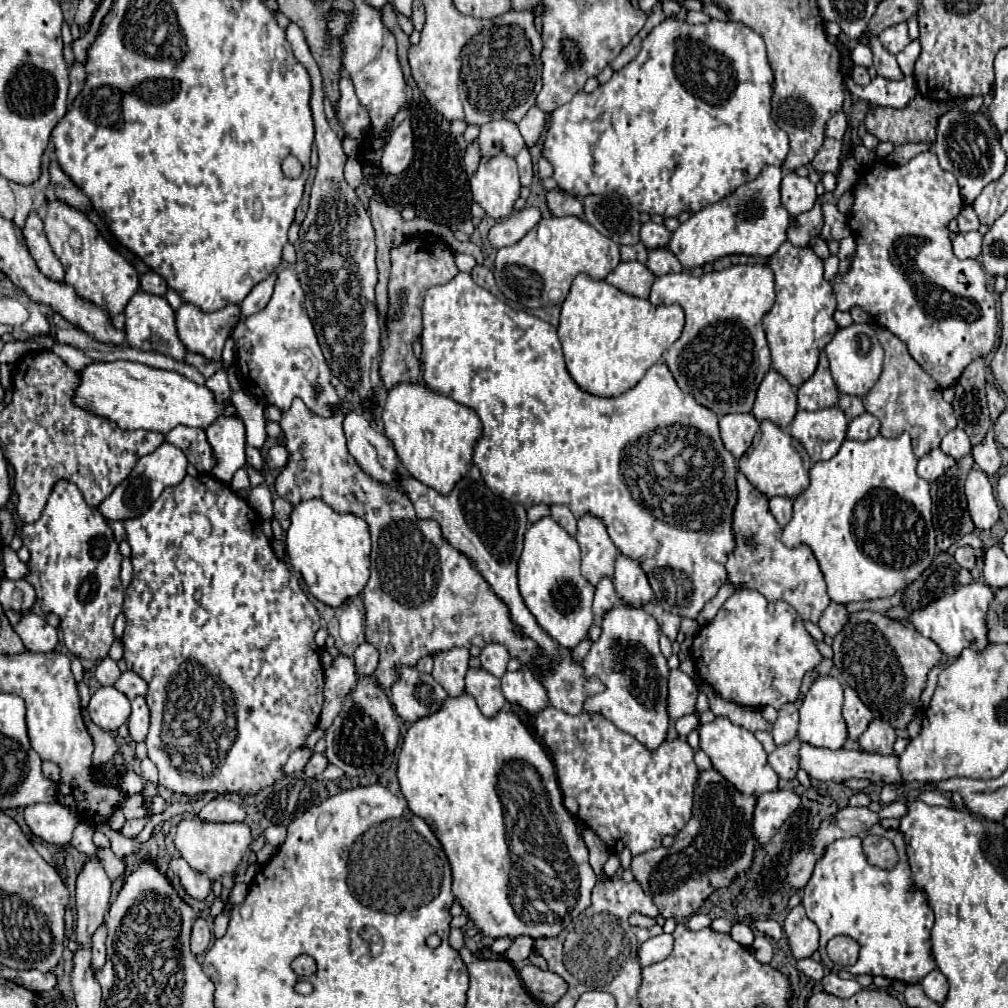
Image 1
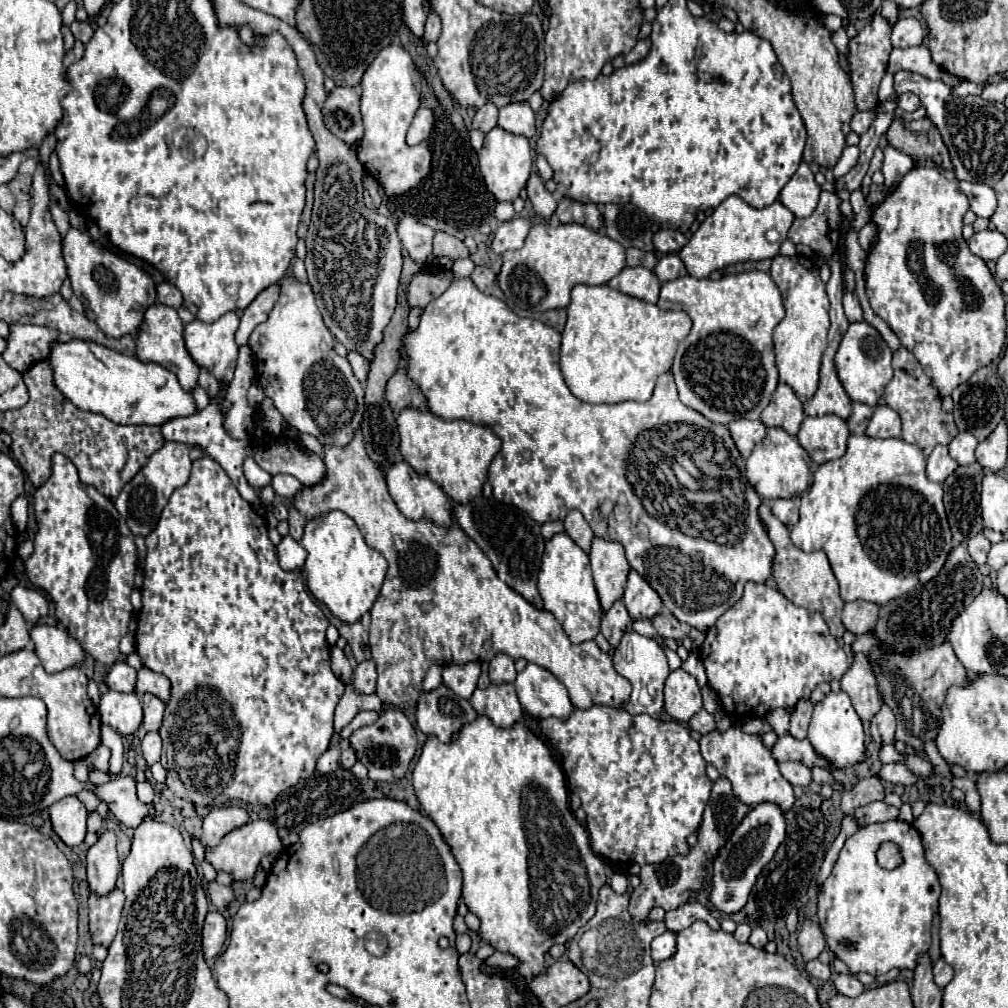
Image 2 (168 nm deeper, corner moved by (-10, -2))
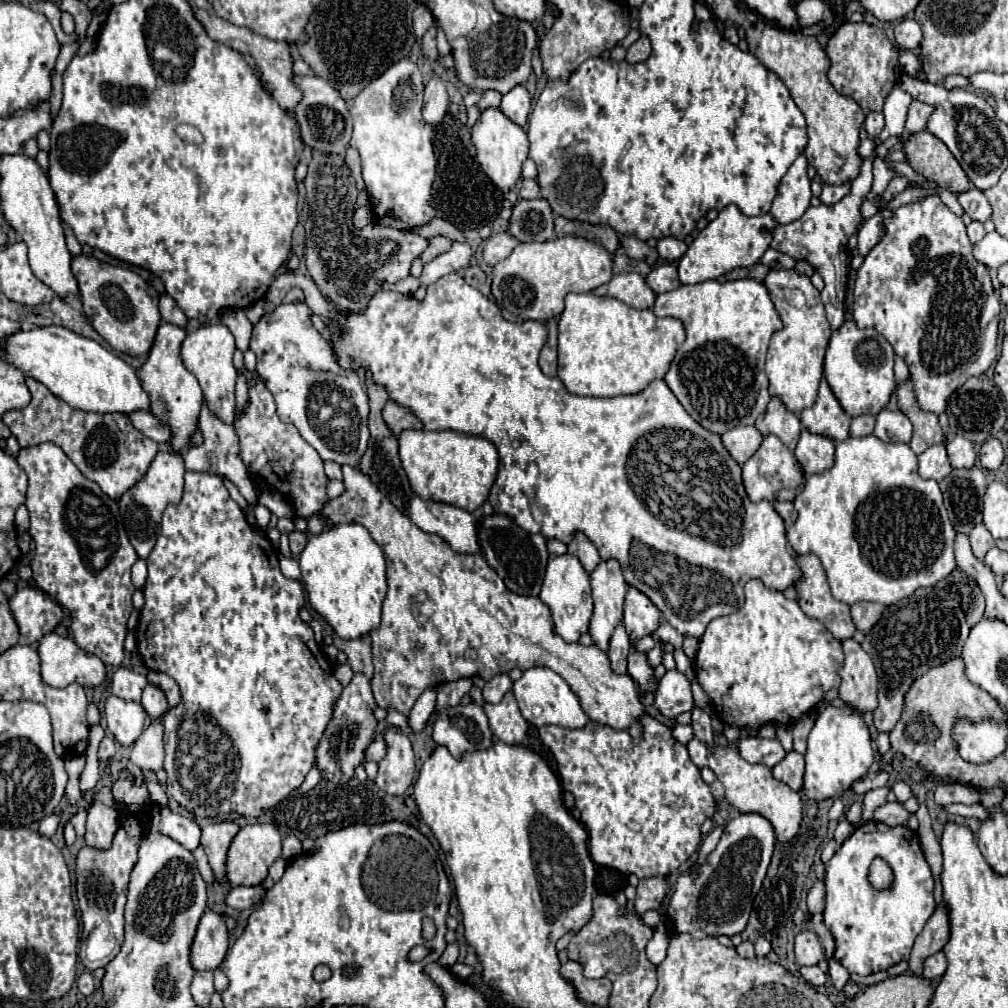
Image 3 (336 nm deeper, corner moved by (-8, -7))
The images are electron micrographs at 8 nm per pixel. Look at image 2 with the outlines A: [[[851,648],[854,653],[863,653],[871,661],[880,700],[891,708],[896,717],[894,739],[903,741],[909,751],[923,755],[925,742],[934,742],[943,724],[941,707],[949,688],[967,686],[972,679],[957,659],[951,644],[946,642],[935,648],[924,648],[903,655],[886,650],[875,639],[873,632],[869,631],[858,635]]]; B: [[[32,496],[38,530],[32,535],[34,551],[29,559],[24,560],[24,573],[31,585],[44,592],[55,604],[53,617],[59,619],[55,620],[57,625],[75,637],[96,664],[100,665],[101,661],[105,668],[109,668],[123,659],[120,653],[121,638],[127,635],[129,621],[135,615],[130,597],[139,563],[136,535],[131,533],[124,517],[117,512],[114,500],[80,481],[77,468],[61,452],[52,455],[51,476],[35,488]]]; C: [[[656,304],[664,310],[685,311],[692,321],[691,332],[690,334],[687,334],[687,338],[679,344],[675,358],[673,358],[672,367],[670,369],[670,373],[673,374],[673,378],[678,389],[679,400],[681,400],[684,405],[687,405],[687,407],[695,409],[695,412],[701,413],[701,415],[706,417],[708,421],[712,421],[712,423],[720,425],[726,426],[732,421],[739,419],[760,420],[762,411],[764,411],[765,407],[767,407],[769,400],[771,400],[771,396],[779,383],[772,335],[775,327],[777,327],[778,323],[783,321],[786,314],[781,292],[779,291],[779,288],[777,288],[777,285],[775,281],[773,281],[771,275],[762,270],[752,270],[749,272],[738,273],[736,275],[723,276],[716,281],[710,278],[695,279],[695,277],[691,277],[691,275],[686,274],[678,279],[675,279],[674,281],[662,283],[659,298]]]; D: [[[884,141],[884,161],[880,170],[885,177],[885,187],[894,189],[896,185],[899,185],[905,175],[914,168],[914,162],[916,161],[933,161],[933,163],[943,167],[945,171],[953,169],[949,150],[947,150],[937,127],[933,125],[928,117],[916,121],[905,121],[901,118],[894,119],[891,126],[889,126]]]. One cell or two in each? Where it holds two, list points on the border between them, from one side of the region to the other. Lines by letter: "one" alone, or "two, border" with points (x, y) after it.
A: one
B: one
C: one
D: two, border (885, 143), (905, 152), (914, 161)

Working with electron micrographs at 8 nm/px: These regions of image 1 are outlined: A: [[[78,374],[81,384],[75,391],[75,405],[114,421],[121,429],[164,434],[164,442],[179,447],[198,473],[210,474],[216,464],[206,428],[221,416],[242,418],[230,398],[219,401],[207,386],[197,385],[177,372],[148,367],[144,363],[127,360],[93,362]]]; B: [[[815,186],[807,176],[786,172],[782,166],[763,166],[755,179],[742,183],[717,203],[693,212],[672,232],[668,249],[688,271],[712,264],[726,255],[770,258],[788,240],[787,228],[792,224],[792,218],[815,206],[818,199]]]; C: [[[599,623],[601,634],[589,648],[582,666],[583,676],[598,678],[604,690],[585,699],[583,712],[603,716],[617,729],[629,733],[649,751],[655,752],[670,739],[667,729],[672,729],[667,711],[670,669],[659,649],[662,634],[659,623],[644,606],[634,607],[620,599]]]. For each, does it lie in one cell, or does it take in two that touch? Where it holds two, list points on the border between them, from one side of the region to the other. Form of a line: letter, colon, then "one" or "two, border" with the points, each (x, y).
A: two, border (204, 430), (198, 427), (178, 424), (164, 434)
B: two, border (785, 171), (780, 183), (780, 203), (792, 217)
C: one

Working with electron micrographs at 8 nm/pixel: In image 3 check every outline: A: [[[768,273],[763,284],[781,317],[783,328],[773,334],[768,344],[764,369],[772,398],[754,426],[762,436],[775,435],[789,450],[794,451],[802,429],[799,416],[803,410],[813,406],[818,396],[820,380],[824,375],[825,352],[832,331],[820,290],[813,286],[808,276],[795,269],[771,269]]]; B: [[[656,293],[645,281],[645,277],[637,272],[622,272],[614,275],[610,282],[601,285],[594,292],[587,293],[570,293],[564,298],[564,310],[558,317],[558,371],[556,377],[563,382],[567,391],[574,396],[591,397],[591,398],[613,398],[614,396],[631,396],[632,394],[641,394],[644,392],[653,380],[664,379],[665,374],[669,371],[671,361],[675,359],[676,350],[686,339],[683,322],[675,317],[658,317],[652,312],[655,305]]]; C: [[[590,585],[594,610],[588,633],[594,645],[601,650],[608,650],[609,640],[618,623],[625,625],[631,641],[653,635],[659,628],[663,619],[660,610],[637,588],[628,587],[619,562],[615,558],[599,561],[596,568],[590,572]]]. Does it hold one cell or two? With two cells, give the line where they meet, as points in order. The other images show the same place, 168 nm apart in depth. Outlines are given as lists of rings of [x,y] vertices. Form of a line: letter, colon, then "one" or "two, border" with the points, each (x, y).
A: two, border (772, 397), (777, 397), (789, 410), (798, 416)
B: two, border (593, 292), (610, 295), (632, 307), (651, 309)
C: two, border (628, 587), (623, 598), (622, 622)

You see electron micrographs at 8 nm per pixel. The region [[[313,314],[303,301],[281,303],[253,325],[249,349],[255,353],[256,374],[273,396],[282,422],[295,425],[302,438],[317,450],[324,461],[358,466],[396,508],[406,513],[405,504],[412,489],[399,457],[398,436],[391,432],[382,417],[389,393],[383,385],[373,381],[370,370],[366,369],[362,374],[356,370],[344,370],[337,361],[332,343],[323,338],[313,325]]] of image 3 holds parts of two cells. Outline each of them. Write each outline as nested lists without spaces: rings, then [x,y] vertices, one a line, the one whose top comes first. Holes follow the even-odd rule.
[[[303,301],[281,303],[253,325],[249,349],[255,353],[256,374],[273,396],[277,414],[282,422],[295,425],[302,438],[317,450],[324,461],[358,466],[368,448],[370,438],[370,405],[363,374],[356,370],[344,370],[337,361],[337,353],[332,343],[323,338],[313,325],[313,314],[311,308]]]
[[[366,369],[362,374],[370,405],[370,414],[368,417],[370,438],[368,448],[362,456],[358,467],[361,469],[362,473],[367,474],[367,476],[371,478],[374,485],[381,490],[382,494],[385,494],[385,496],[389,498],[389,501],[391,501],[396,508],[406,513],[405,504],[412,494],[412,489],[399,457],[398,436],[395,436],[395,434],[391,432],[391,429],[387,426],[382,417],[383,407],[385,407],[387,399],[389,399],[389,393],[387,393],[383,385],[373,381],[370,370]]]

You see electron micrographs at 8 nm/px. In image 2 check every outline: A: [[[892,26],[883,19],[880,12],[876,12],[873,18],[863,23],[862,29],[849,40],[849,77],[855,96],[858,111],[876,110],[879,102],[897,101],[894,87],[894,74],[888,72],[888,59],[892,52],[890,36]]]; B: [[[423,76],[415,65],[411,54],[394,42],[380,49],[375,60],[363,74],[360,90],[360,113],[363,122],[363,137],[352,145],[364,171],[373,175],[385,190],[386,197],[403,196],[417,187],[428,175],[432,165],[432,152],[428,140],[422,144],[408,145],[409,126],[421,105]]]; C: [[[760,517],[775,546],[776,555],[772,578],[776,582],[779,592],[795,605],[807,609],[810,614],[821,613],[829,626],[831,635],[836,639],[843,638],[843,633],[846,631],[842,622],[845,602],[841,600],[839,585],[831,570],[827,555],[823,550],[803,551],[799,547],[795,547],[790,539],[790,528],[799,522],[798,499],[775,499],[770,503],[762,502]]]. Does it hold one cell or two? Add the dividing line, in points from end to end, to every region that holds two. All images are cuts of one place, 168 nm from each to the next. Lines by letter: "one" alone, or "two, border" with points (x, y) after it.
A: two, border (887, 71), (882, 76), (878, 85), (877, 99), (879, 101)
B: one
C: two, border (769, 503), (770, 510), (789, 528)

